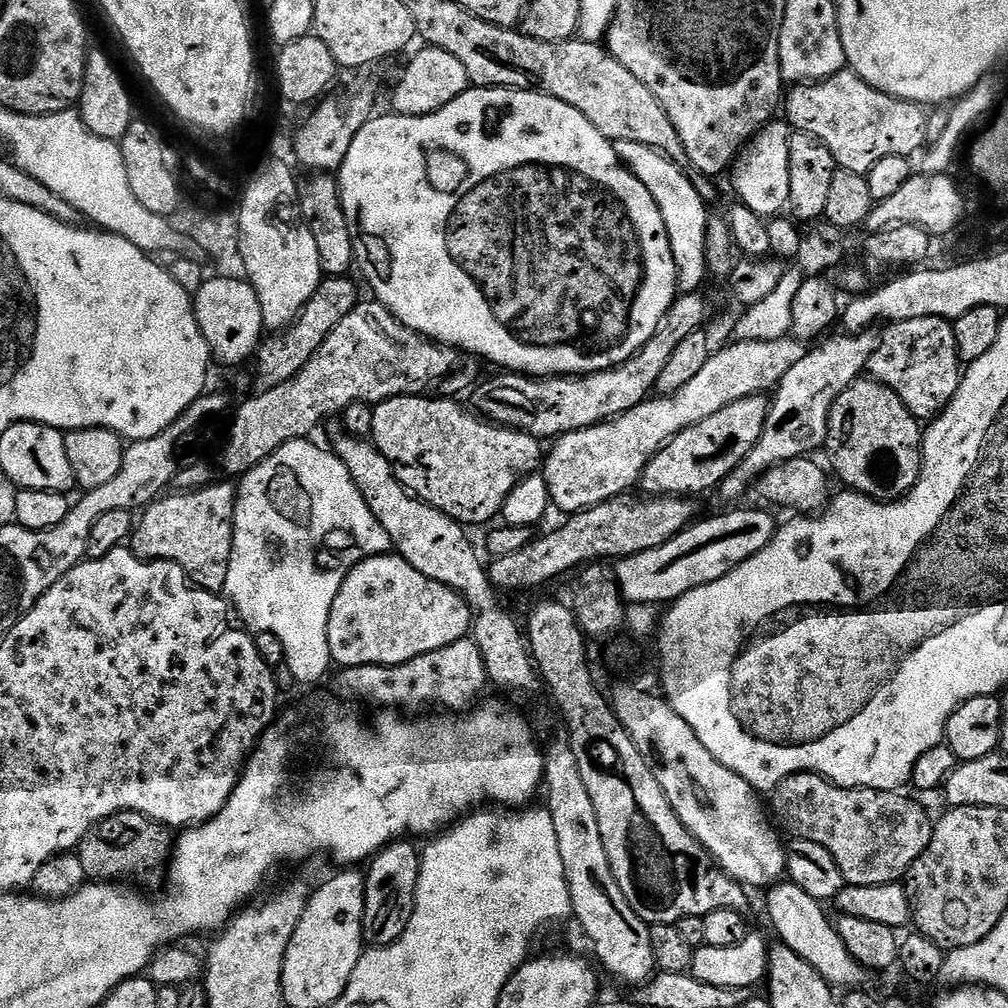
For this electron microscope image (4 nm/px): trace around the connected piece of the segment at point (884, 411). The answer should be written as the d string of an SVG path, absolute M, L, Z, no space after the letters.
M861 378L853 382L853 384L851 384L850 387L847 388L847 390L845 390L835 402L833 402L832 409L830 410L830 414L828 415L828 436L824 440L824 448L826 449L826 453L828 452L829 461L827 460L827 463L830 465L830 468L830 463L832 463L833 469L831 468L831 471L834 473L834 476L834 471L836 471L837 478L840 479L842 483L844 483L844 486L847 486L849 489L851 489L851 491L860 492L863 496L869 496L869 498L872 500L882 500L885 502L902 500L904 499L905 494L907 494L907 492L916 485L916 483L918 482L918 478L920 477L920 467L922 466L922 462L924 461L924 454L922 451L922 424L921 421L917 420L915 416L912 416L910 414L910 410L904 405L904 403L902 402L902 398L898 398L898 394L894 394L894 390L890 390L887 386L885 386L885 384L879 384L878 381L871 378Z

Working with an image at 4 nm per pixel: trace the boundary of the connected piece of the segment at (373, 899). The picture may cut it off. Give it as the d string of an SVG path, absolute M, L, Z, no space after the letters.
M401 838L380 849L371 857L364 877L364 942L368 948L385 948L402 938L406 926L410 926L410 918L416 905L416 891L420 877L421 853L407 839Z

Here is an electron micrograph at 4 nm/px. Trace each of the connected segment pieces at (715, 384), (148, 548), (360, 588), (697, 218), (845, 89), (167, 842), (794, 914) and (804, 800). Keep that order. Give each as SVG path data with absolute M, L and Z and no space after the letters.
M795 338L782 340L736 340L725 348L717 347L712 356L702 366L702 371L682 390L678 390L669 396L659 394L644 400L634 410L626 414L616 416L604 424L595 424L593 428L583 428L577 432L567 432L559 437L556 444L546 452L546 459L542 464L542 475L548 487L548 499L564 511L564 514L580 512L583 508L593 508L602 502L606 502L615 496L623 496L629 490L635 489L640 482L640 476L644 468L662 450L664 444L668 444L682 430L702 422L702 418L710 418L710 414L718 414L730 402L738 402L738 398L750 398L768 394L779 385L782 378L786 378L796 363L802 362L806 351L805 341Z
M231 483L211 484L193 492L183 490L165 495L163 498L151 503L143 509L138 523L130 537L132 553L140 560L169 560L178 566L188 576L188 579L197 588L205 588L208 592L223 593L226 586L226 570L230 570L230 554L232 553L232 539L234 530L234 514L236 513L235 487Z
M395 554L371 556L358 562L358 566L354 566L350 574L346 574L346 582L342 582L338 598L334 598L328 623L328 641L333 665L345 669L375 664L398 666L402 662L410 662L422 654L442 650L465 639L472 631L473 615L472 607L457 592L450 590L450 586L442 586L442 582L426 578L426 574L414 570L414 566L410 566L410 562L406 562L402 557Z
M616 144L616 153L624 166L631 170L654 194L654 202L658 202L658 210L662 210L662 222L666 222L666 234L670 234L670 246L674 250L676 263L676 282L681 293L701 291L700 283L708 276L706 266L706 226L710 215L709 205L694 190L692 178L681 165L675 164L667 156L657 152L650 146L641 144Z
M851 70L839 72L825 80L789 87L782 104L782 112L785 112L783 115L787 123L791 124L795 131L810 134L828 147L837 168L867 174L870 166L874 166L874 162L891 156L911 157L912 152L919 153L926 144L928 117L921 105L911 104L908 100L899 100L896 96L878 90Z
M119 812L98 822L80 840L78 855L85 877L92 882L128 882L131 876L148 876L169 863L174 832L165 824L137 812Z
M777 882L767 889L768 894L768 920L772 923L772 928L776 931L775 939L781 944L790 946L790 950L794 950L794 954L798 954L798 958L806 958L806 962L810 962L810 966L814 966L814 970L818 970L818 974L822 974L822 978L826 978L829 984L839 986L845 984L845 989L852 990L860 984L866 977L866 970L857 960L852 957L850 950L846 950L846 942L842 942L842 938L836 932L835 923L824 913L825 905L819 900L810 898L810 894L806 894L806 890L802 890L791 882Z
M795 772L793 776L788 776L782 782L778 782L778 786L772 789L770 793L770 799L772 799L770 816L785 837L792 840L818 842L818 846L822 846L822 850L830 850L830 858L834 858L834 862L838 862L838 870L842 870L842 878L845 884L853 884L854 886L882 886L883 884L894 884L903 881L907 877L910 866L914 866L914 862L918 862L918 858L922 858L926 846L930 846L930 838L932 837L932 829L934 827L933 817L928 817L927 810L918 801L911 800L910 797L903 796L904 794L900 790L883 792L882 790L870 790L869 788L843 788L827 780L826 777L818 775L816 772Z

